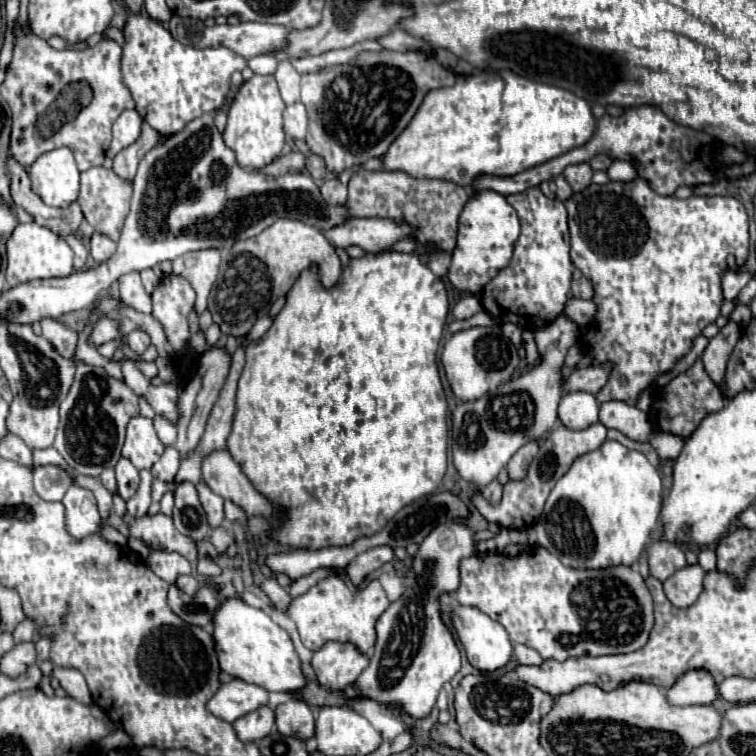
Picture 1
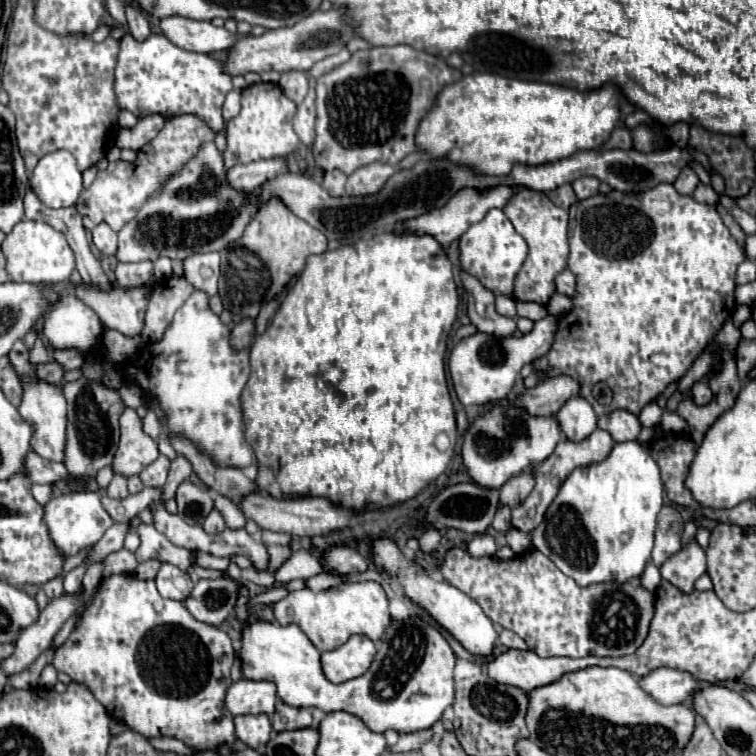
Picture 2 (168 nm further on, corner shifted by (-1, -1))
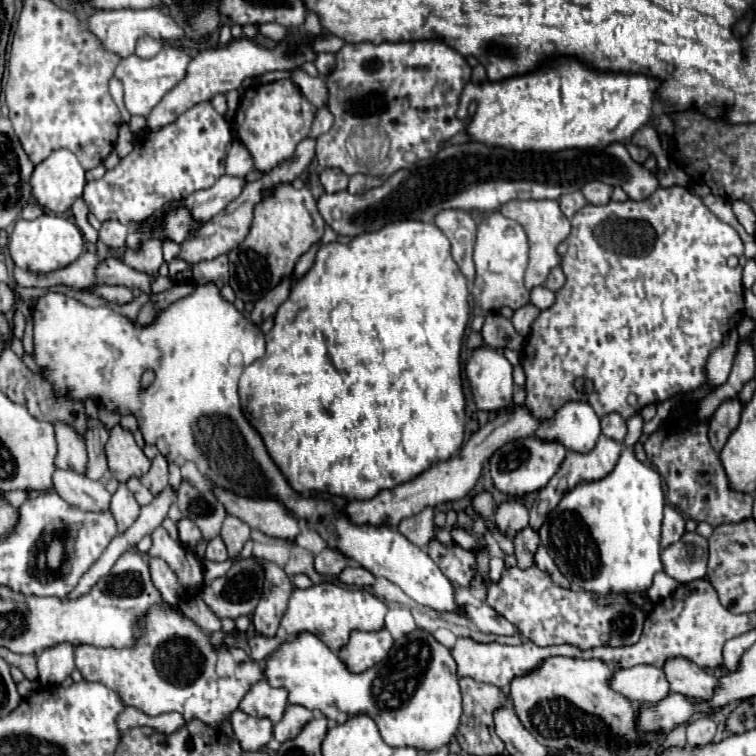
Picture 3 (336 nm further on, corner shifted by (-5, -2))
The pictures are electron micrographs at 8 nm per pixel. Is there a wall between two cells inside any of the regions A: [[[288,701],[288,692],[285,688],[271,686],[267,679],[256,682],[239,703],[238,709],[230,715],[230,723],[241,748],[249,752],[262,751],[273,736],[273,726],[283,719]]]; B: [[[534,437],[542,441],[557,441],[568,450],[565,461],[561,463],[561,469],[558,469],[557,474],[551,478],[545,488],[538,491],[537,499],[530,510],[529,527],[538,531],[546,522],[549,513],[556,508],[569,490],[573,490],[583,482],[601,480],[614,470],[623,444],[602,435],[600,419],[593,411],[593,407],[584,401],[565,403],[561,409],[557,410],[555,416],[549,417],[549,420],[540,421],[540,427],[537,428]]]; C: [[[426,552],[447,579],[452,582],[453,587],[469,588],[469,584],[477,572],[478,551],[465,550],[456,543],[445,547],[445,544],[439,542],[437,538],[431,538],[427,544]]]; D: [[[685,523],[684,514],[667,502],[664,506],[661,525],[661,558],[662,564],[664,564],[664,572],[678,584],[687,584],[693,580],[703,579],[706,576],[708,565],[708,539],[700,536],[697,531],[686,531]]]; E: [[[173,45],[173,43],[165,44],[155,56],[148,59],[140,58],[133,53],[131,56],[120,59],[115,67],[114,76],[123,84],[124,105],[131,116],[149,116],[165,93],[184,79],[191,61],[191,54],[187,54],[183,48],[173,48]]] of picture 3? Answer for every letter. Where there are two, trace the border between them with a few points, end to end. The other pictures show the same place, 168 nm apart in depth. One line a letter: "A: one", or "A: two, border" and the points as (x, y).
A: two, border (238, 709), (240, 708), (246, 713), (258, 717), (267, 717), (274, 724)
B: two, border (601, 435), (587, 452), (568, 451)
C: one
D: two, border (685, 530), (677, 541), (662, 549)
E: one

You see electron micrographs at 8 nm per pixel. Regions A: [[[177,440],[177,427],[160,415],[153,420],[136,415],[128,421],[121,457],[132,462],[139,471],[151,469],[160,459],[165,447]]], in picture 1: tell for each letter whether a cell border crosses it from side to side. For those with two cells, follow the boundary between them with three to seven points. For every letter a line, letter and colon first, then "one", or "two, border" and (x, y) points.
A: two, border (153, 420), (156, 437), (164, 447)

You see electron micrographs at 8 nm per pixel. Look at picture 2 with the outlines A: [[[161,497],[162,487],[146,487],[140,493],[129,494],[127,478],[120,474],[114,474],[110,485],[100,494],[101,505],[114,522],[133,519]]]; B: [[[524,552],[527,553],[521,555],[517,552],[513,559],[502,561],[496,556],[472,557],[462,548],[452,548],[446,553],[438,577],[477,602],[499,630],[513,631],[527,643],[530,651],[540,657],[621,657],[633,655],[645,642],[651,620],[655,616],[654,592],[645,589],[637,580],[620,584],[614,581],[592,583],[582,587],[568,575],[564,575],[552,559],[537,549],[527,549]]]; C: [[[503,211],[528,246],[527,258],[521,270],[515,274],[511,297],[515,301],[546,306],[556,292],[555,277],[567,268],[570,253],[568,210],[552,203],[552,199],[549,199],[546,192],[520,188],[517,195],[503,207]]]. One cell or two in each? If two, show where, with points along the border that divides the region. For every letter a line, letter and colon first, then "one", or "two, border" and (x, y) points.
A: two, border (105, 491), (115, 498), (129, 494)
B: one
C: one

